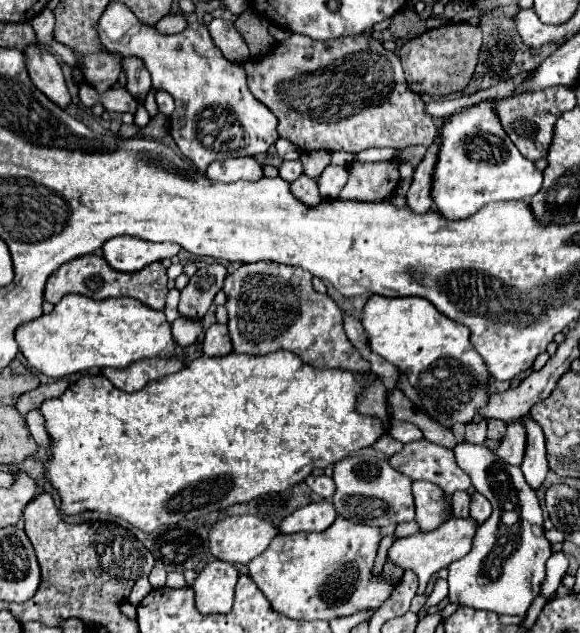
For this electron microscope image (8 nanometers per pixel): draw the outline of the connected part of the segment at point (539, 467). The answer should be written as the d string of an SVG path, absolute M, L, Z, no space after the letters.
M529 415L523 417L523 425L527 431L527 449L521 463L521 471L527 483L533 489L537 489L549 471L547 459L545 459L545 435L543 435L543 429Z

